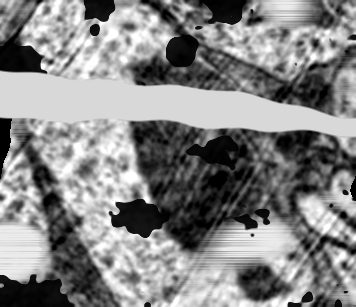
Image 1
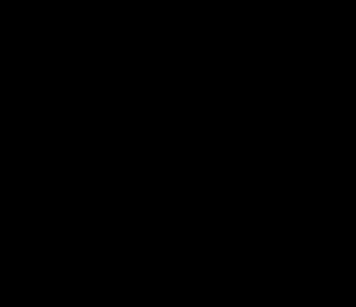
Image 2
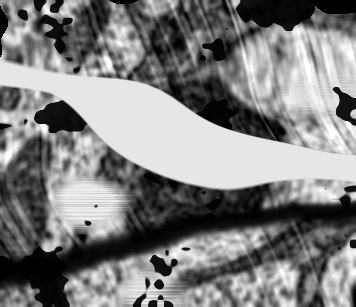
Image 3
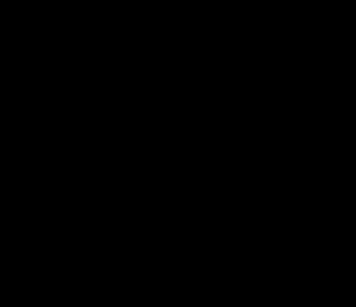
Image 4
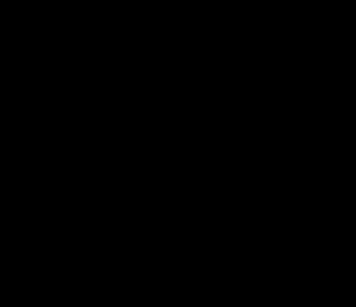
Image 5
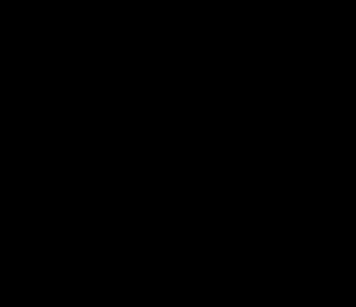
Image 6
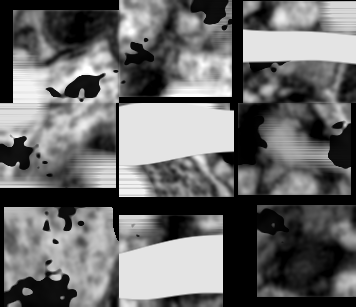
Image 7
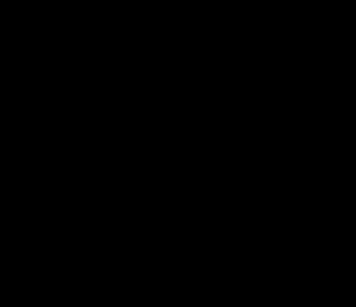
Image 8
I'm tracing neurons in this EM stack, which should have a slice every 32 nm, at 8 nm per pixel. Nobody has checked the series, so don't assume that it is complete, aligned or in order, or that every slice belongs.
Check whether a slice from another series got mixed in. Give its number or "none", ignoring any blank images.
7

